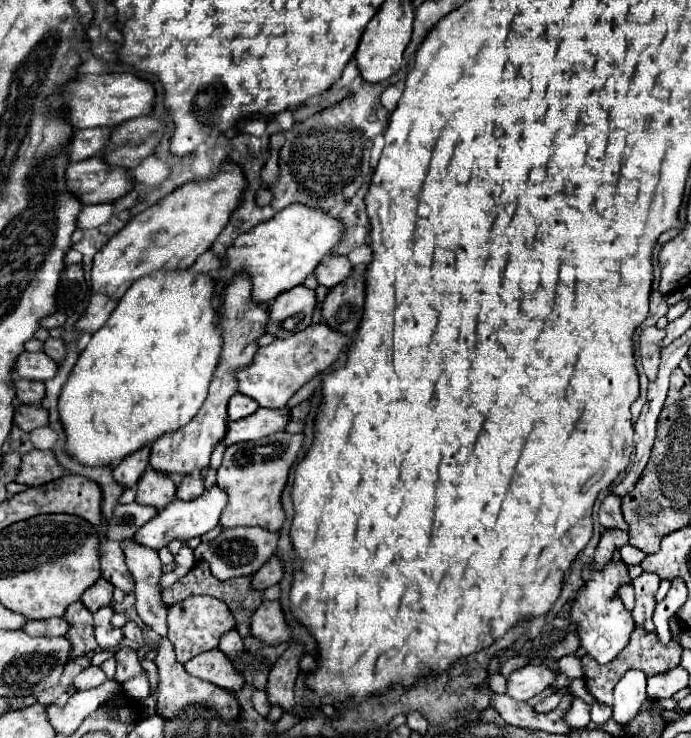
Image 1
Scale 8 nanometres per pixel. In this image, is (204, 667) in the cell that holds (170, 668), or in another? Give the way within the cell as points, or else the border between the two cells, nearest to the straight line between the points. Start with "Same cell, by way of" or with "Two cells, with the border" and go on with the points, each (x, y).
Two cells, with the border (183, 664), (185, 670), (195, 678), (213, 683), (232, 693)

